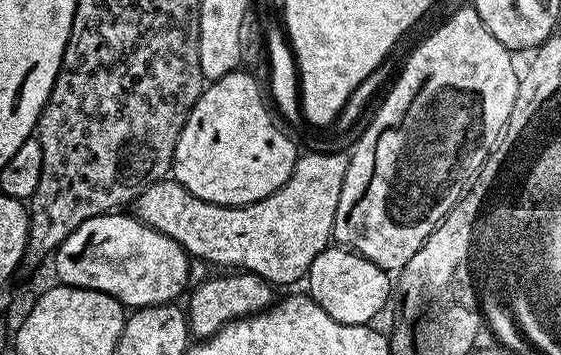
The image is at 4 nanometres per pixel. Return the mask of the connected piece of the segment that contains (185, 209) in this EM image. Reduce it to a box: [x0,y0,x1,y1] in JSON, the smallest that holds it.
[135,151,349,285]

